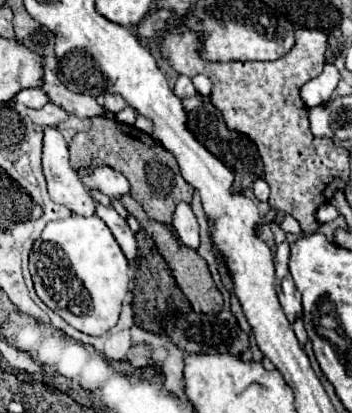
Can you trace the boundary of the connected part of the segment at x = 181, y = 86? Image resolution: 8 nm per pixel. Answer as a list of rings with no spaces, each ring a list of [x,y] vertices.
[[[179,75],[179,79],[177,79],[173,91],[175,91],[175,95],[177,95],[179,99],[187,99],[187,97],[191,97],[191,95],[197,95],[197,91],[195,91],[191,79],[185,77],[185,75]]]

